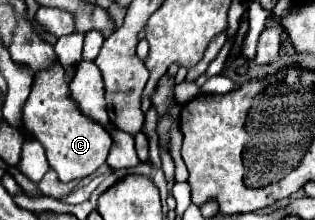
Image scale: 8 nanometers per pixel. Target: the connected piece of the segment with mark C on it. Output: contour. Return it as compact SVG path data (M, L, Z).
M61 64L43 74L37 74L27 104L23 106L23 132L43 144L49 166L57 172L61 182L91 176L99 166L105 164L111 148L109 132L103 126L89 122L89 118L83 118L83 114L79 114L79 108L71 104L69 82L73 74L75 70L65 74Z

